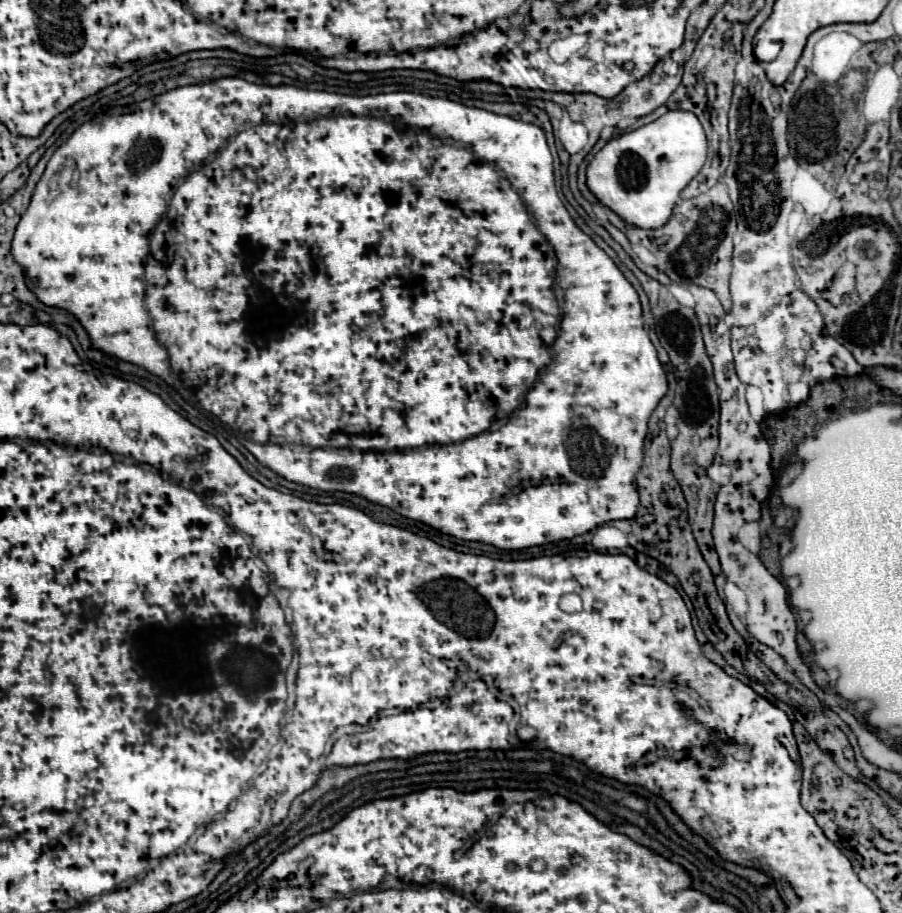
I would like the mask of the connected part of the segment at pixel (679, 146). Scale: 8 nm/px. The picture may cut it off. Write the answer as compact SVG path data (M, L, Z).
M668 111L660 119L636 131L610 139L588 165L588 187L598 197L600 203L610 207L628 225L636 225L642 229L658 229L670 219L672 209L680 199L680 191L698 175L704 161L706 161L706 133L698 117L694 117L694 113L690 111Z

